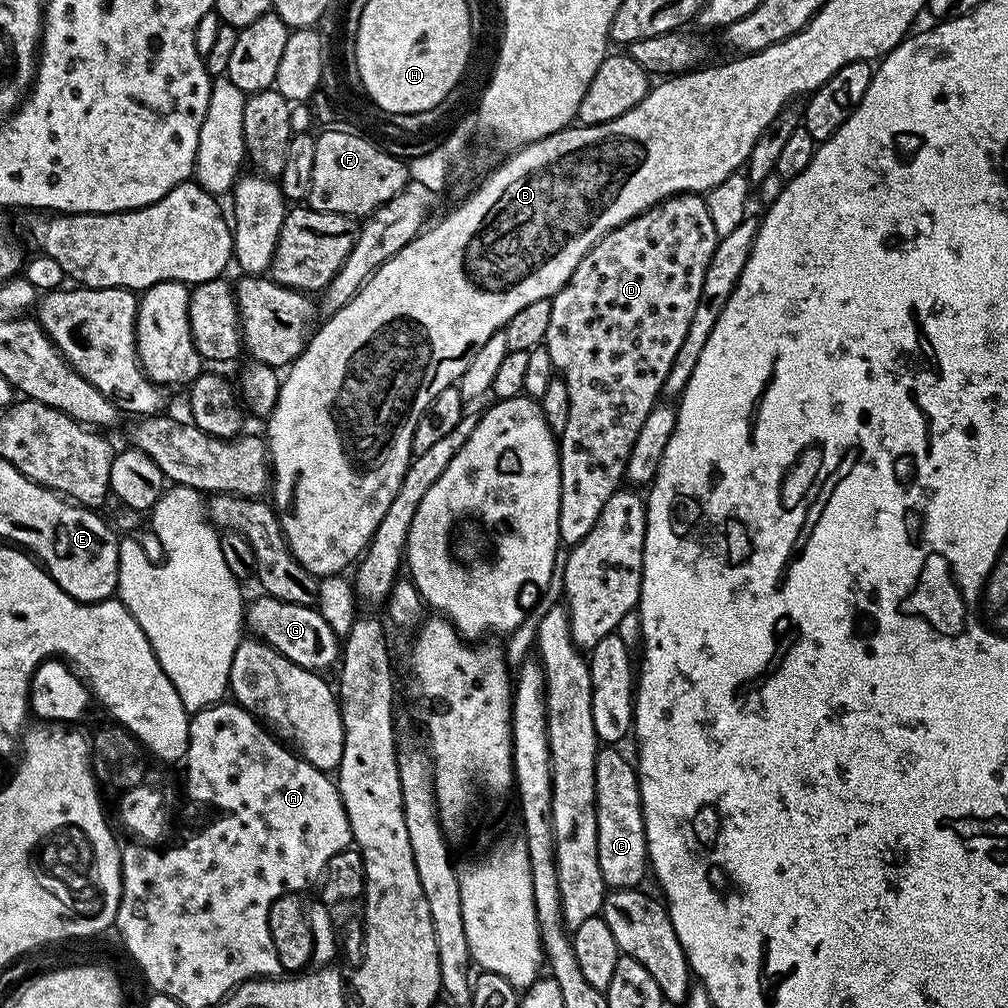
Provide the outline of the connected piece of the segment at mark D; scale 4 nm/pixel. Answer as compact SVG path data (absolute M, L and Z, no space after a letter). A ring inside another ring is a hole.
M703 195L672 196L606 233L552 297L550 330L546 330L544 344L553 369L566 382L570 394L570 418L566 418L566 430L558 436L561 545L582 542L594 522L598 522L602 506L621 487L634 438L638 438L646 414L661 399L674 354L678 354L678 346L682 346L682 338L690 330L690 318L694 318L694 306L698 306L698 294L702 294L702 278L706 278L706 266L710 266L717 239Z

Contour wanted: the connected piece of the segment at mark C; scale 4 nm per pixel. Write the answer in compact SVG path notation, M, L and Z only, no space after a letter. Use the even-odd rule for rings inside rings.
M604 746L594 758L594 802L596 803L596 821L598 822L598 870L602 870L605 889L639 889L650 872L646 830L642 814L640 797L640 778L638 768L620 753L616 746Z

